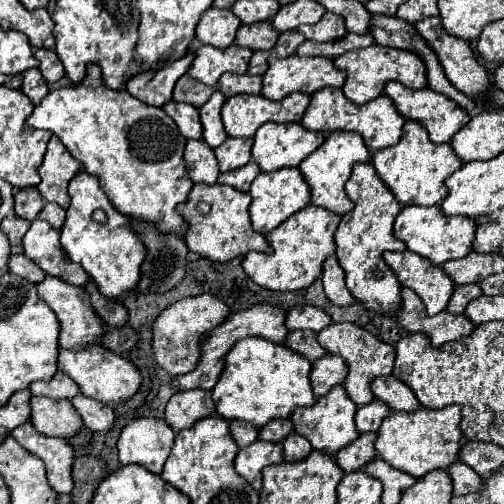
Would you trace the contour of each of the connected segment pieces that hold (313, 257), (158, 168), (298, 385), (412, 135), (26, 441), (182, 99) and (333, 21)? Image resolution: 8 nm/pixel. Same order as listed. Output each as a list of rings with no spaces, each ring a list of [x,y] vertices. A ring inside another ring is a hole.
[[[310,203],[306,209],[294,213],[290,219],[286,219],[286,223],[280,223],[272,233],[266,235],[270,247],[274,249],[270,255],[248,253],[242,261],[242,267],[248,273],[248,277],[264,289],[272,291],[306,289],[322,275],[322,265],[326,257],[336,253],[334,233],[338,229],[338,223],[340,215],[334,215],[332,211]]]
[[[90,63],[86,69],[86,77],[78,85],[50,91],[42,99],[42,103],[36,105],[34,113],[26,119],[26,123],[34,129],[52,131],[66,145],[70,155],[82,163],[84,171],[98,177],[102,191],[108,195],[112,205],[122,215],[158,223],[158,229],[164,233],[184,235],[186,223],[176,213],[176,205],[188,199],[188,193],[194,183],[186,175],[186,167],[182,159],[186,139],[182,139],[176,123],[166,115],[164,109],[152,107],[134,99],[126,89],[120,89],[120,91],[108,89],[102,83],[100,67]]]
[[[246,337],[234,343],[222,363],[224,371],[212,389],[212,399],[216,403],[216,413],[224,419],[232,419],[228,425],[238,447],[246,447],[258,439],[258,429],[254,427],[262,427],[270,419],[286,419],[294,409],[316,403],[310,387],[312,363],[284,345],[262,337]]]
[[[406,121],[402,139],[372,157],[372,165],[380,179],[390,187],[402,205],[436,205],[446,197],[444,181],[462,167],[462,161],[452,151],[450,143],[434,143],[420,121]]]
[[[30,421],[16,427],[10,435],[24,449],[28,449],[30,453],[34,453],[36,457],[40,457],[44,461],[48,483],[56,493],[70,493],[72,491],[70,469],[72,469],[74,451],[66,439],[46,437],[46,435],[38,433]]]
[[[182,75],[174,87],[174,101],[176,103],[190,103],[196,109],[200,109],[210,99],[210,95],[214,91],[216,91],[216,87],[208,87],[204,83],[198,83],[196,79],[190,79],[188,75]]]
[[[326,11],[324,17],[316,23],[316,25],[302,25],[298,27],[298,31],[310,39],[310,41],[334,41],[334,39],[340,39],[344,37],[348,31],[344,27],[344,19],[336,13],[330,13]]]

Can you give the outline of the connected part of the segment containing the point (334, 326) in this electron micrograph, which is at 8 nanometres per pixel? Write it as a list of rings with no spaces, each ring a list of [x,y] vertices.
[[[330,323],[328,327],[324,327],[318,335],[318,343],[334,355],[340,355],[346,365],[348,365],[348,375],[344,379],[344,389],[350,395],[350,399],[356,405],[366,405],[374,399],[372,391],[370,391],[370,381],[378,375],[390,375],[392,367],[394,367],[394,357],[396,351],[392,345],[380,341],[378,337],[374,337],[372,333],[368,333],[366,329],[358,327],[356,323]]]

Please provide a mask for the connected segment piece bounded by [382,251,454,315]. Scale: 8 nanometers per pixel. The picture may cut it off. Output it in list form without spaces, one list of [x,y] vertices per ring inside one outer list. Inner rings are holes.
[[[412,251],[384,253],[382,257],[386,265],[390,265],[396,273],[400,285],[410,287],[418,293],[428,315],[440,313],[446,307],[454,283],[438,265],[432,265],[428,259]]]

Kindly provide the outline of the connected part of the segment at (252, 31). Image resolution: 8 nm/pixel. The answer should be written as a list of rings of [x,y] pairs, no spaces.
[[[260,21],[254,25],[240,25],[236,31],[236,45],[248,47],[252,51],[270,49],[278,39],[278,31],[274,31],[270,21]]]

